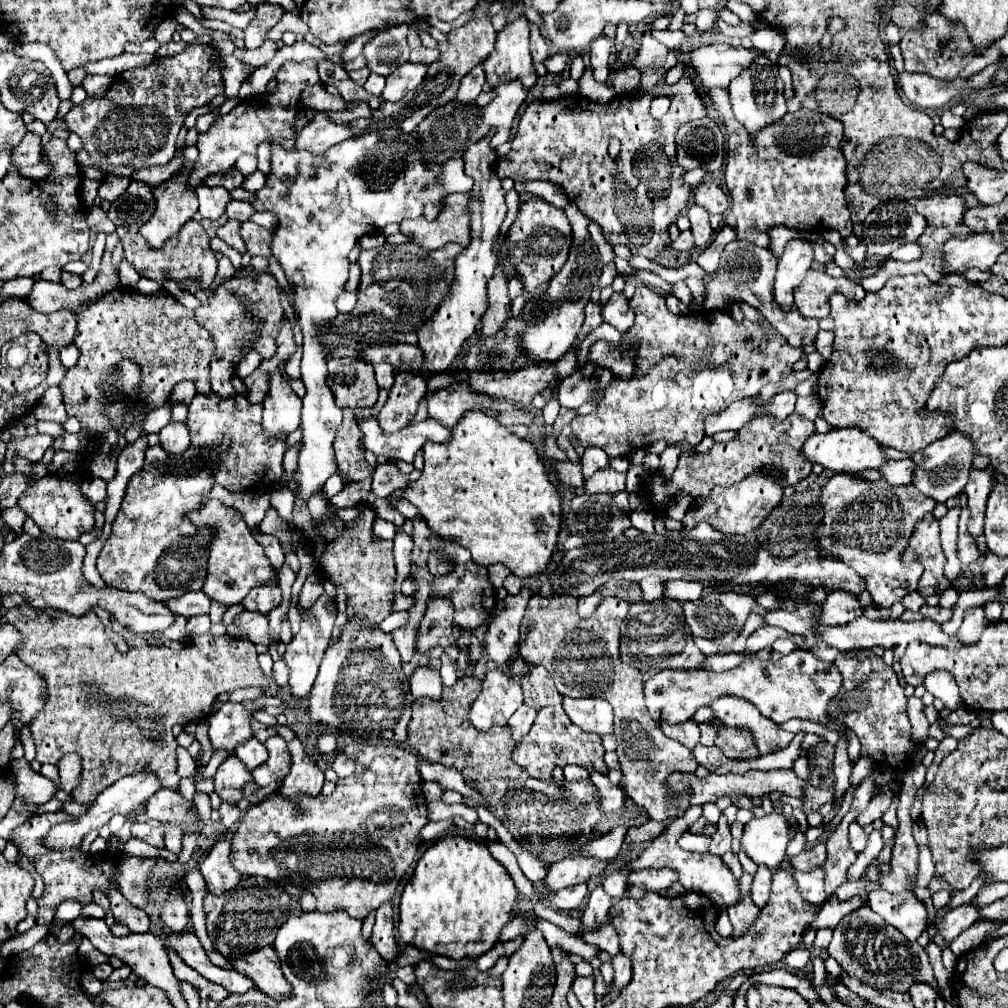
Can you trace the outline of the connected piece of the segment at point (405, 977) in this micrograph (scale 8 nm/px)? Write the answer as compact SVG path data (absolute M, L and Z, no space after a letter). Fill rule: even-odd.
M413 966L397 968L397 970L395 970L395 976L401 978L407 986L415 986L415 984L417 984L417 978L415 978L415 972L413 972Z

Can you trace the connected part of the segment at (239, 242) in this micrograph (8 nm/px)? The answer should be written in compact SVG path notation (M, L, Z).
M229 220L229 222L223 224L221 228L217 228L217 236L219 236L223 242L227 242L231 248L235 248L239 254L245 254L245 252L247 252L247 244L245 244L245 240L241 238L239 230L241 230L241 222Z

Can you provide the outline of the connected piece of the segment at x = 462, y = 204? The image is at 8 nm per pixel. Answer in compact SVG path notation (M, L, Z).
M451 194L451 196L447 196L441 214L433 222L427 222L425 218L403 220L401 232L413 236L413 240L425 250L437 250L437 248L443 248L449 242L457 242L457 244L467 246L469 244L469 208L467 208L469 198L471 198L471 194Z

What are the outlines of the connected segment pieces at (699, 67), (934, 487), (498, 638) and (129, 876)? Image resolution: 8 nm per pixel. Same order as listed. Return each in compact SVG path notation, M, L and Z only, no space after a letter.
M709 44L691 52L691 74L697 76L703 88L727 88L741 70L749 68L759 56L769 58L769 54L755 48L729 46L729 44Z
M953 430L949 436L933 442L931 446L927 446L925 450L919 450L913 454L913 462L915 462L915 476L913 476L913 484L917 486L919 492L931 496L937 502L947 502L951 496L955 496L957 492L961 492L969 480L969 468L973 462L973 442L969 442L969 438L965 438L965 434L961 434L959 430Z
M525 588L517 596L505 596L503 610L493 618L493 624L489 626L489 632L485 636L485 646L481 652L481 660L473 672L473 676L477 676L479 680L485 678L487 670L501 666L509 658L509 654L517 650L519 624L527 608L529 596L531 592Z
M53 812L53 814L39 814L25 824L17 826L11 832L11 842L25 854L25 858L35 866L35 870L41 874L45 882L45 892L37 900L39 912L37 912L37 924L51 924L57 906L67 898L81 898L83 904L93 902L93 890L109 892L111 888L117 888L133 906L145 908L149 900L149 884L153 880L153 868L157 864L157 858L137 858L123 852L81 852L81 850L65 850L65 854L57 854L55 850L45 850L41 846L43 830L51 828L57 822L63 822L67 816L65 812Z

